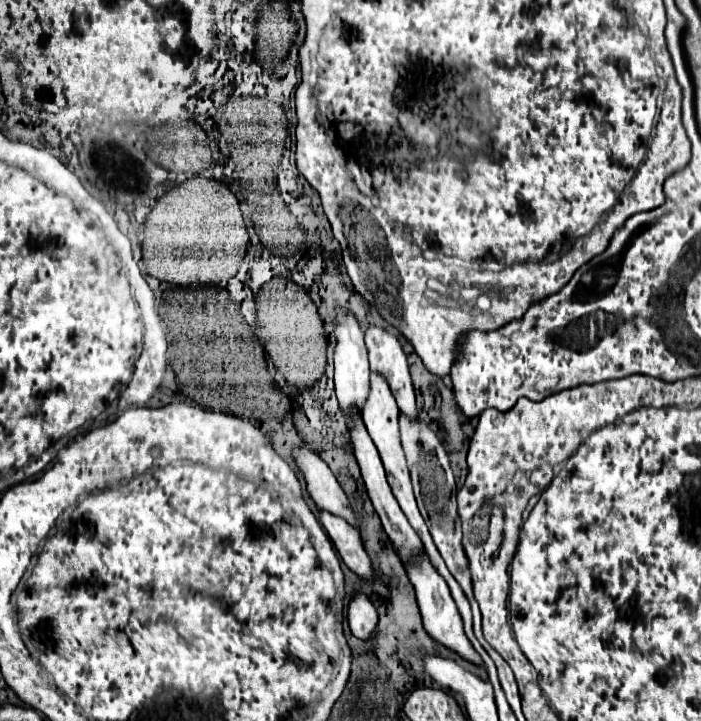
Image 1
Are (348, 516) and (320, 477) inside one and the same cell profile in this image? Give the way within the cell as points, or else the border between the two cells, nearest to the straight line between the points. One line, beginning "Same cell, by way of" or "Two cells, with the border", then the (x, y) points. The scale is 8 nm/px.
Same cell, by way of (328, 498)

